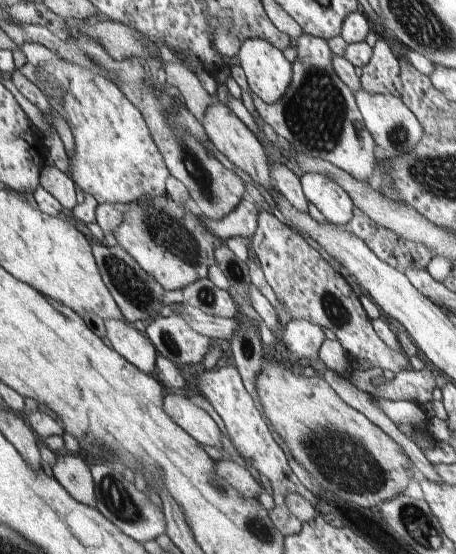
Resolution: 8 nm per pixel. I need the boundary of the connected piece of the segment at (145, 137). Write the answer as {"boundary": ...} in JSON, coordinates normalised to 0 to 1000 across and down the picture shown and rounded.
{"boundary":[[[70,74],[50,76],[44,83],[46,92],[55,97],[59,112],[66,112],[70,119],[90,119],[110,137],[118,137],[127,144],[127,152],[138,152],[140,162],[140,182],[136,182],[140,195],[145,197],[145,206],[149,206],[149,217],[154,217],[154,227],[158,227],[158,242],[164,253],[167,278],[160,289],[156,289],[156,310],[151,318],[158,325],[171,332],[171,336],[186,348],[197,348],[217,368],[224,366],[246,366],[268,365],[268,368],[285,368],[292,363],[303,363],[311,356],[357,356],[364,352],[364,321],[373,318],[373,303],[364,296],[362,283],[357,282],[353,269],[344,265],[340,258],[338,245],[322,224],[318,211],[314,209],[309,199],[257,157],[250,148],[239,146],[232,139],[221,134],[211,132],[178,121],[175,117],[149,112],[136,103],[123,101],[105,85],[88,78],[75,78]]]}

